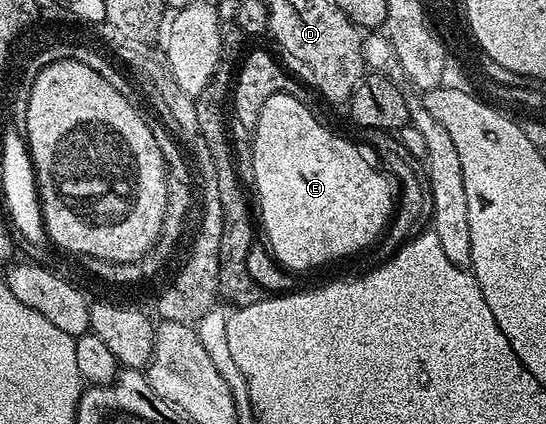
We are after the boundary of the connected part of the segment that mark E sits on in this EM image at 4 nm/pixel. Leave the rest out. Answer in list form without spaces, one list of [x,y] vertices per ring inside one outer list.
[[[273,93],[261,106],[252,135],[253,191],[259,195],[257,212],[263,215],[263,228],[267,231],[265,240],[275,259],[296,273],[306,268],[319,268],[330,260],[351,256],[371,243],[374,245],[384,235],[393,216],[393,188],[388,177],[374,163],[371,165],[349,141],[330,132],[307,108],[306,103],[289,93]]]

